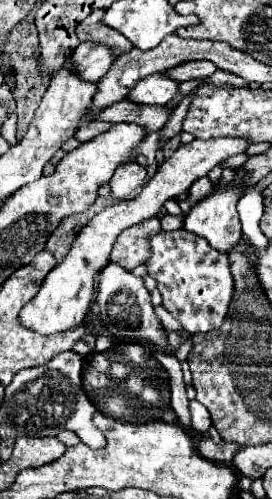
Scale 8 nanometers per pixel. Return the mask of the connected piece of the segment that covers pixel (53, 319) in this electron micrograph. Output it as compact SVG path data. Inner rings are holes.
M249 138L193 140L191 144L179 146L175 150L175 154L159 166L157 174L151 178L151 182L147 186L143 186L143 190L137 198L109 206L101 214L97 214L93 220L89 220L89 224L73 240L69 254L59 262L57 268L53 268L47 274L47 278L43 280L35 298L21 310L21 324L29 326L31 330L37 330L39 334L63 332L63 330L71 330L73 326L81 324L91 302L95 300L95 294L97 294L95 280L97 280L99 272L111 262L109 254L115 244L115 238L123 230L147 220L147 218L153 218L159 212L159 208L165 204L165 200L175 198L181 192L185 192L197 178L207 176L209 170L223 164L227 158L245 154L245 150L249 146L251 146Z

